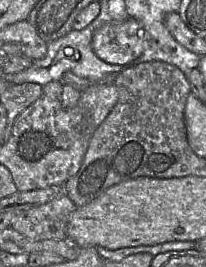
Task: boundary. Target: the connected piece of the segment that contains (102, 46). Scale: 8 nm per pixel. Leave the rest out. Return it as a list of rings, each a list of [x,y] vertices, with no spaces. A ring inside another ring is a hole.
[[[133,18],[111,21],[94,32],[91,45],[104,62],[128,66],[142,55],[144,35],[141,23]]]

